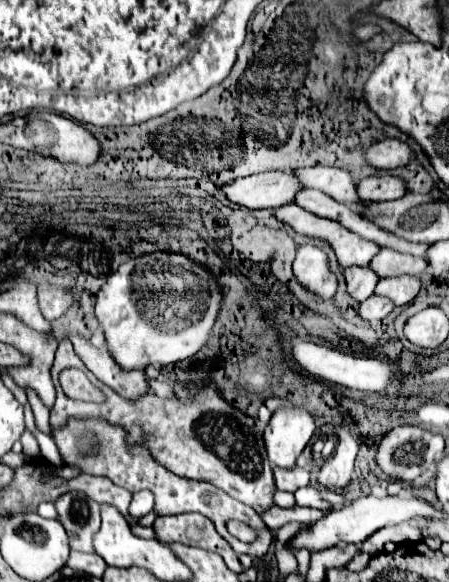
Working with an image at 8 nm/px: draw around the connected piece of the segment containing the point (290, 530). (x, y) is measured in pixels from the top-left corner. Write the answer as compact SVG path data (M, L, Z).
M292 522L289 524L286 524L284 526L284 529L280 531L273 532L274 537L280 541L284 540L284 543L288 542L299 530L302 530L303 528L307 528L307 526L310 526L310 524L306 523L297 523L297 522Z

